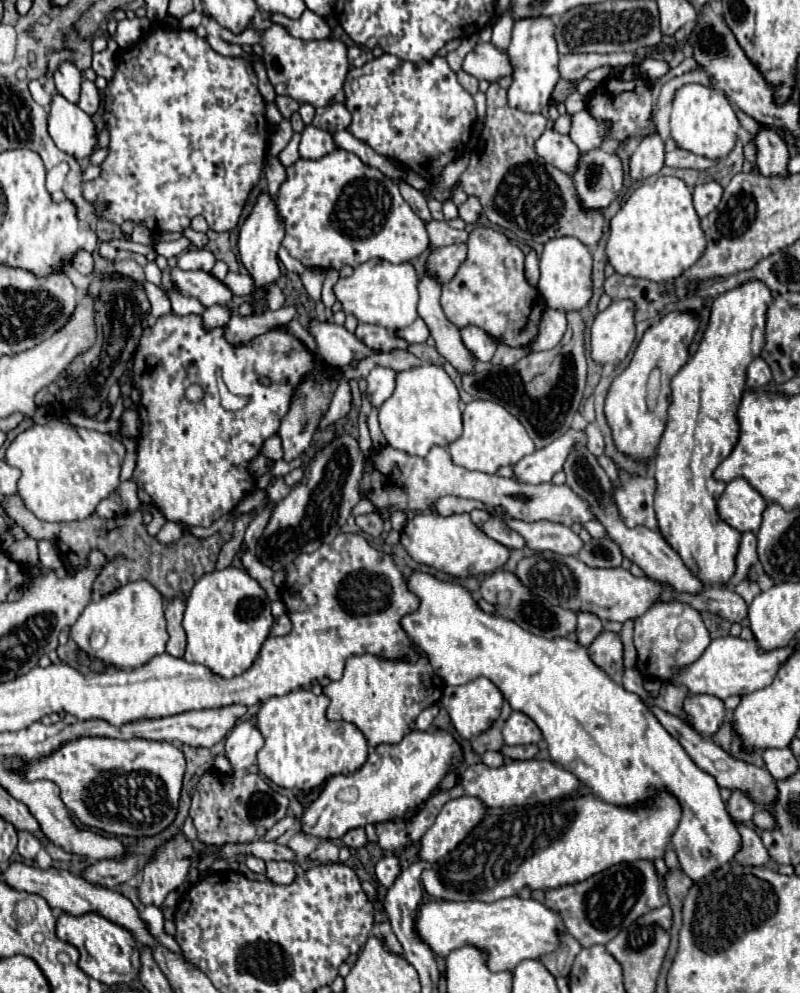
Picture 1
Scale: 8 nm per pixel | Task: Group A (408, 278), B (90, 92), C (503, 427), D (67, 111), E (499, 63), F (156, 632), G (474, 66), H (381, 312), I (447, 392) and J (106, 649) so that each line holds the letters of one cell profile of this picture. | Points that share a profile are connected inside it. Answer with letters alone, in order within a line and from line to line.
A H
B
C
D
E G
F J
I

